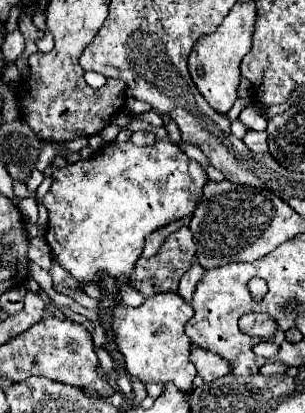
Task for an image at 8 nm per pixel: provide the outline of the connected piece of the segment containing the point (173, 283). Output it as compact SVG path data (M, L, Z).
M181 227L179 231L171 233L165 243L161 245L161 249L157 251L157 255L153 255L151 259L139 257L137 265L133 267L131 275L129 275L129 283L133 285L133 289L137 289L143 297L151 297L157 293L167 293L167 291L177 291L179 287L179 279L183 277L183 273L193 265L193 255L195 255L195 243L193 243L193 235L189 231L189 227Z

